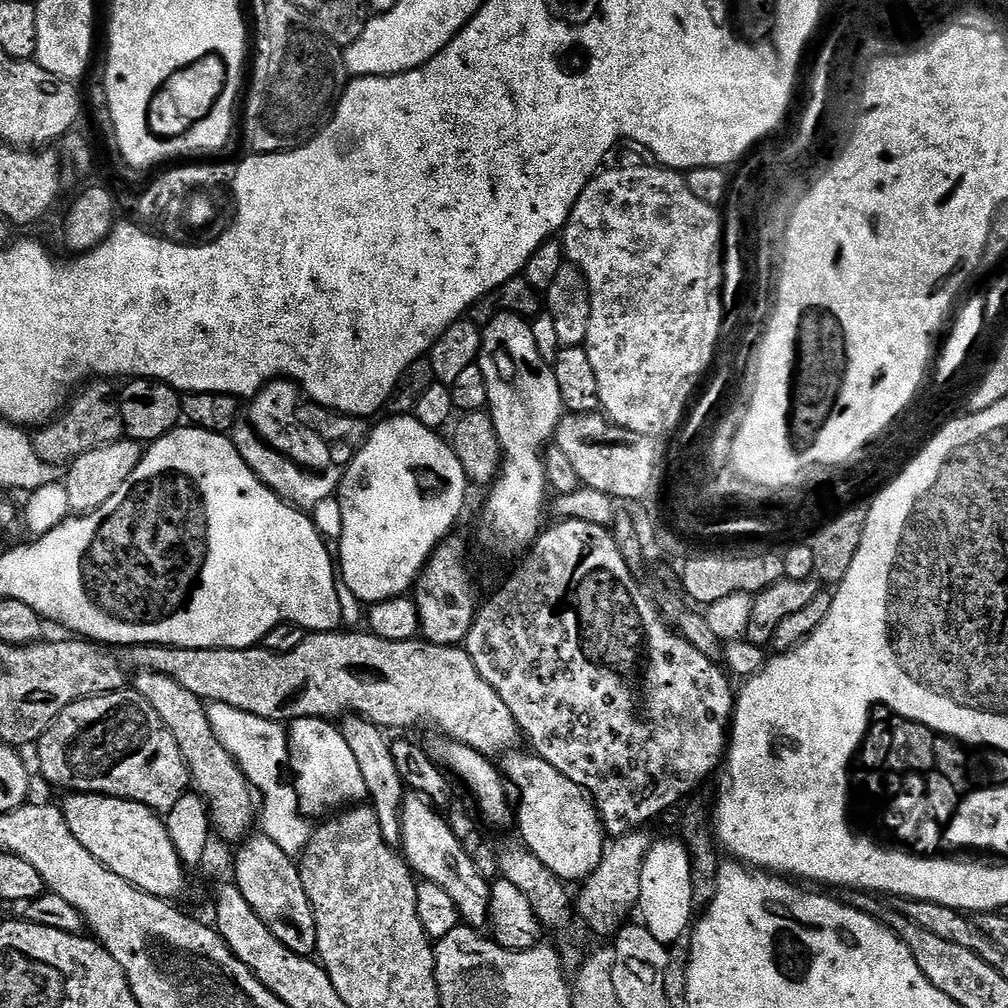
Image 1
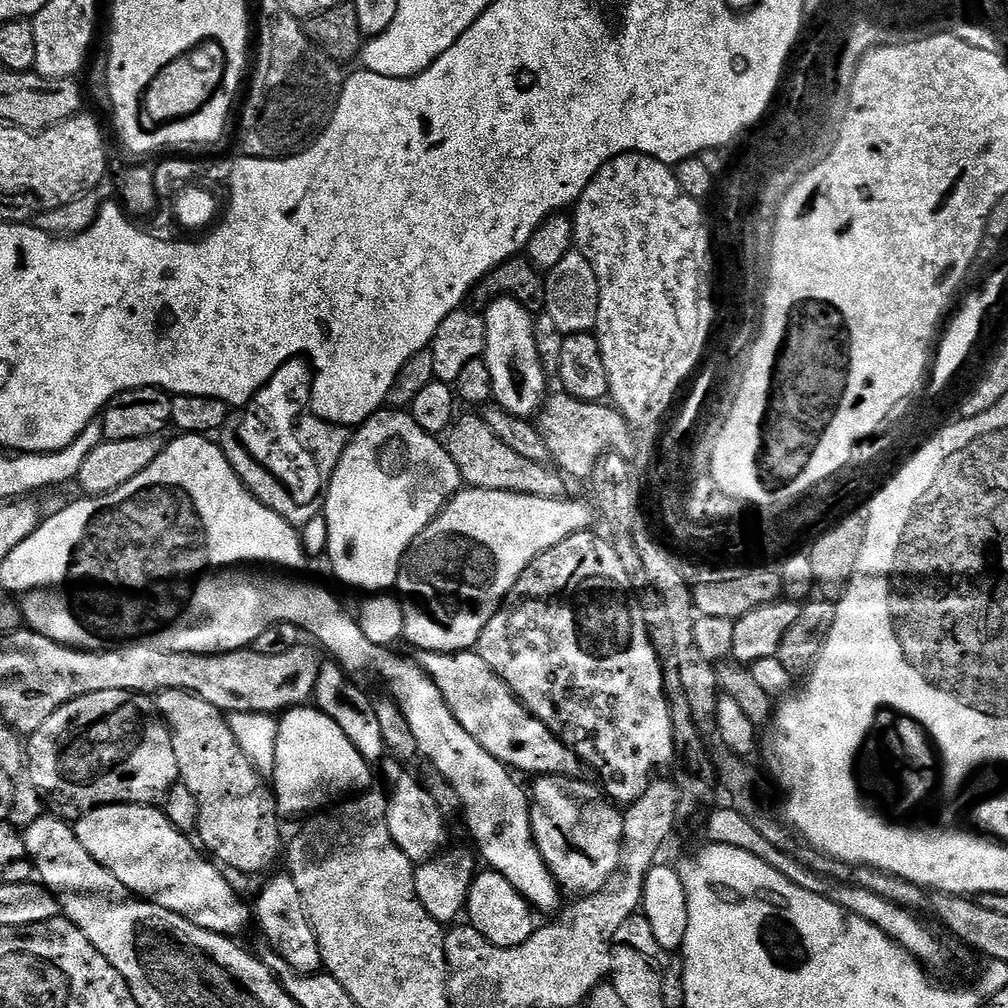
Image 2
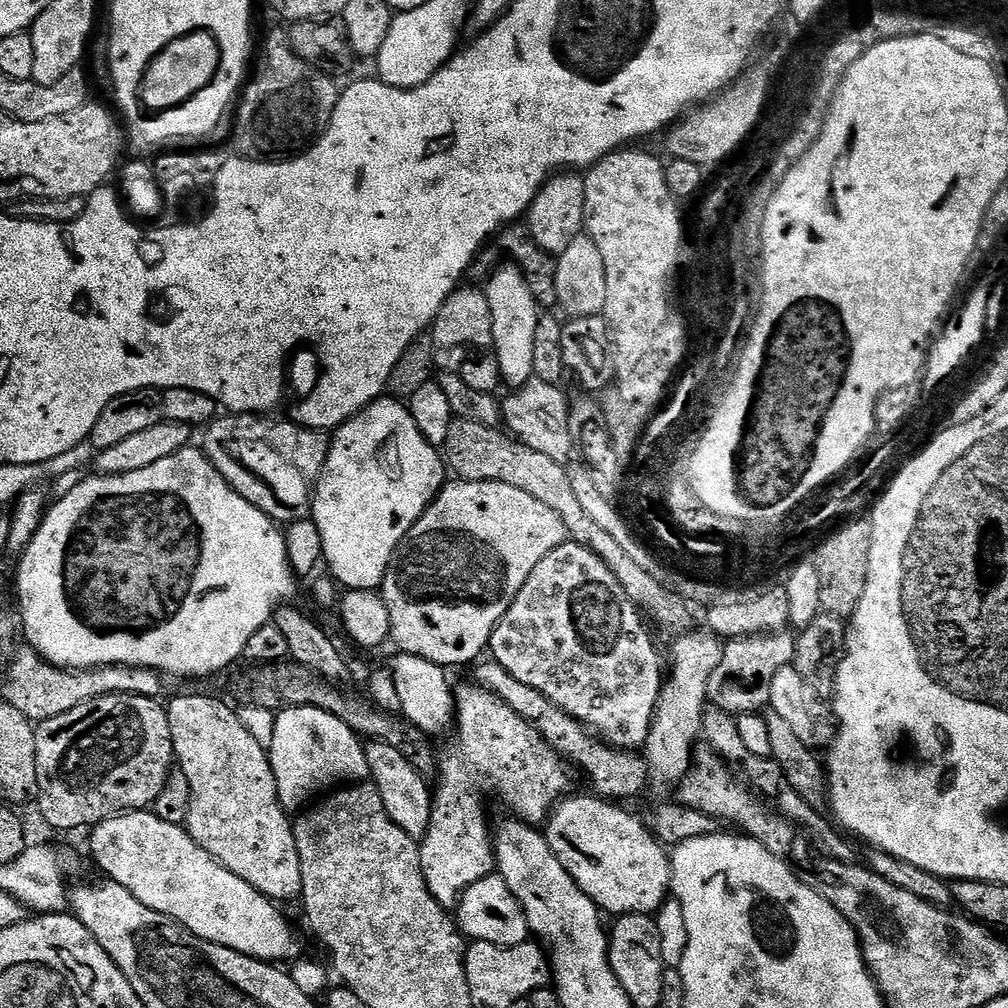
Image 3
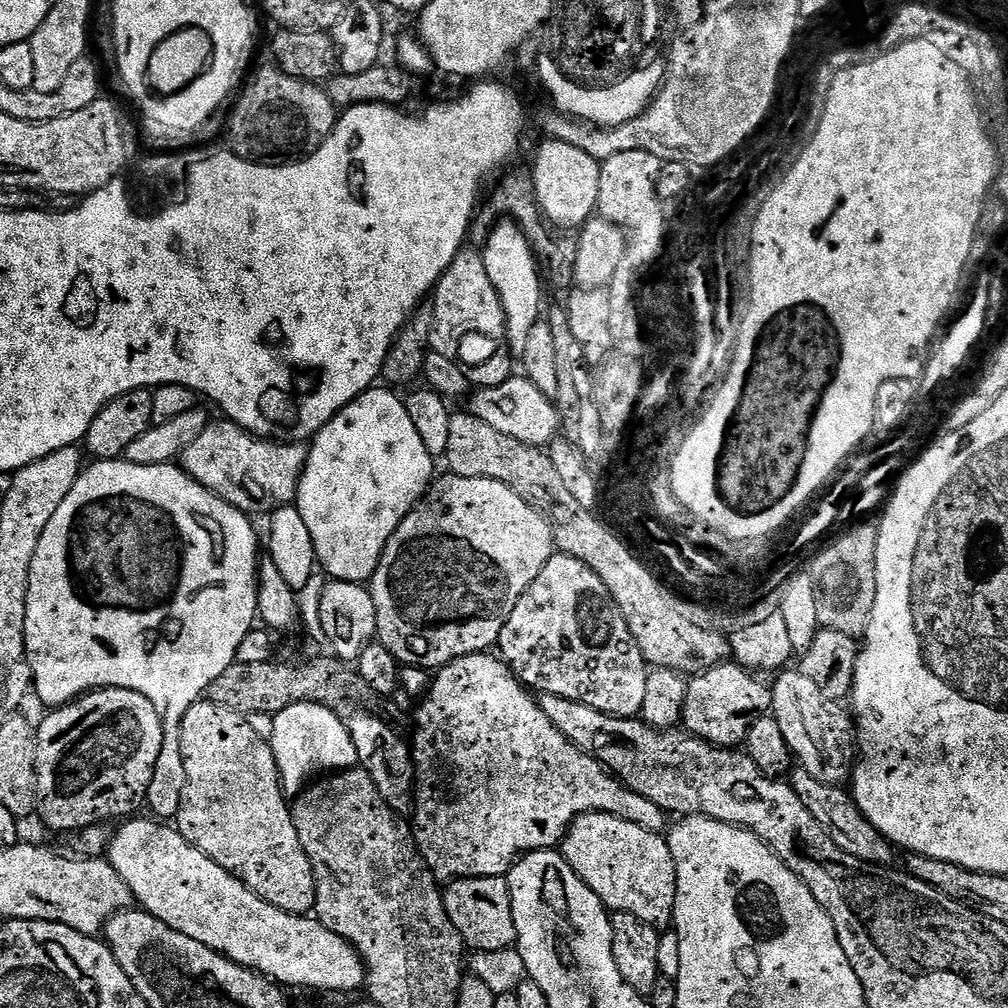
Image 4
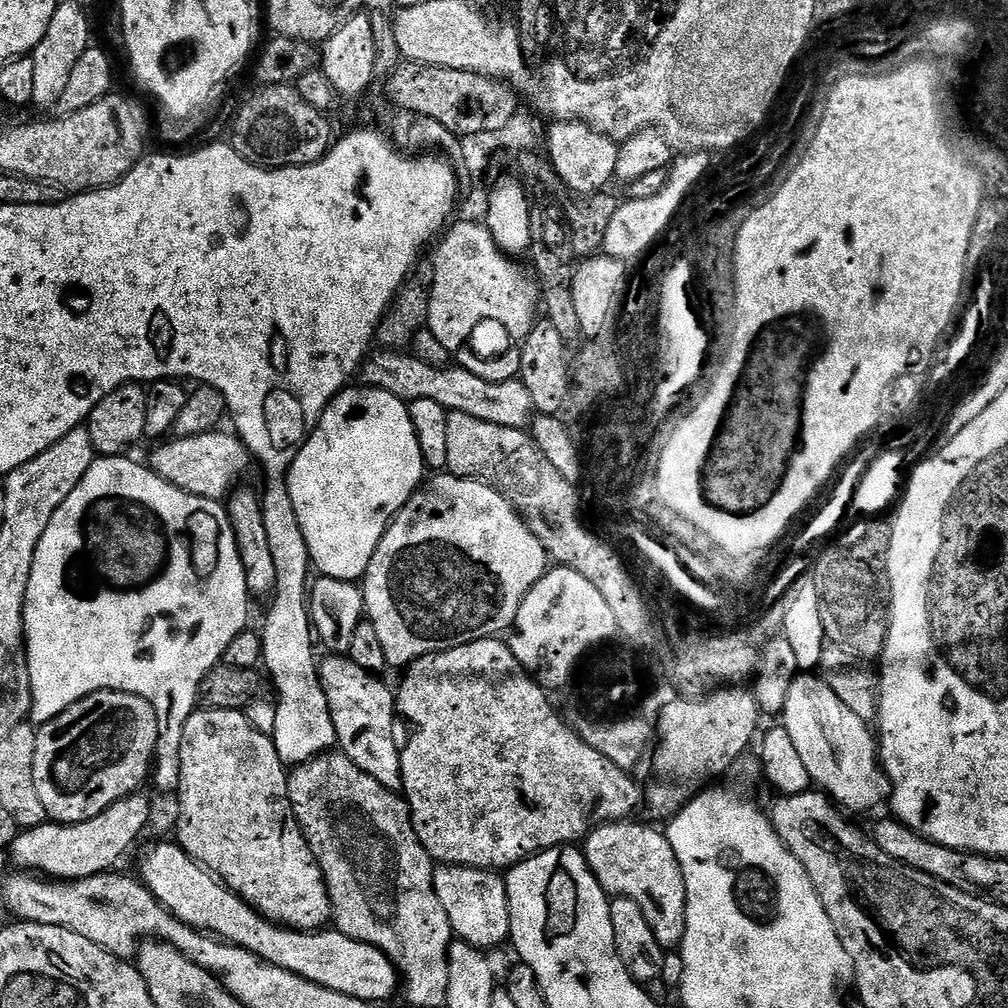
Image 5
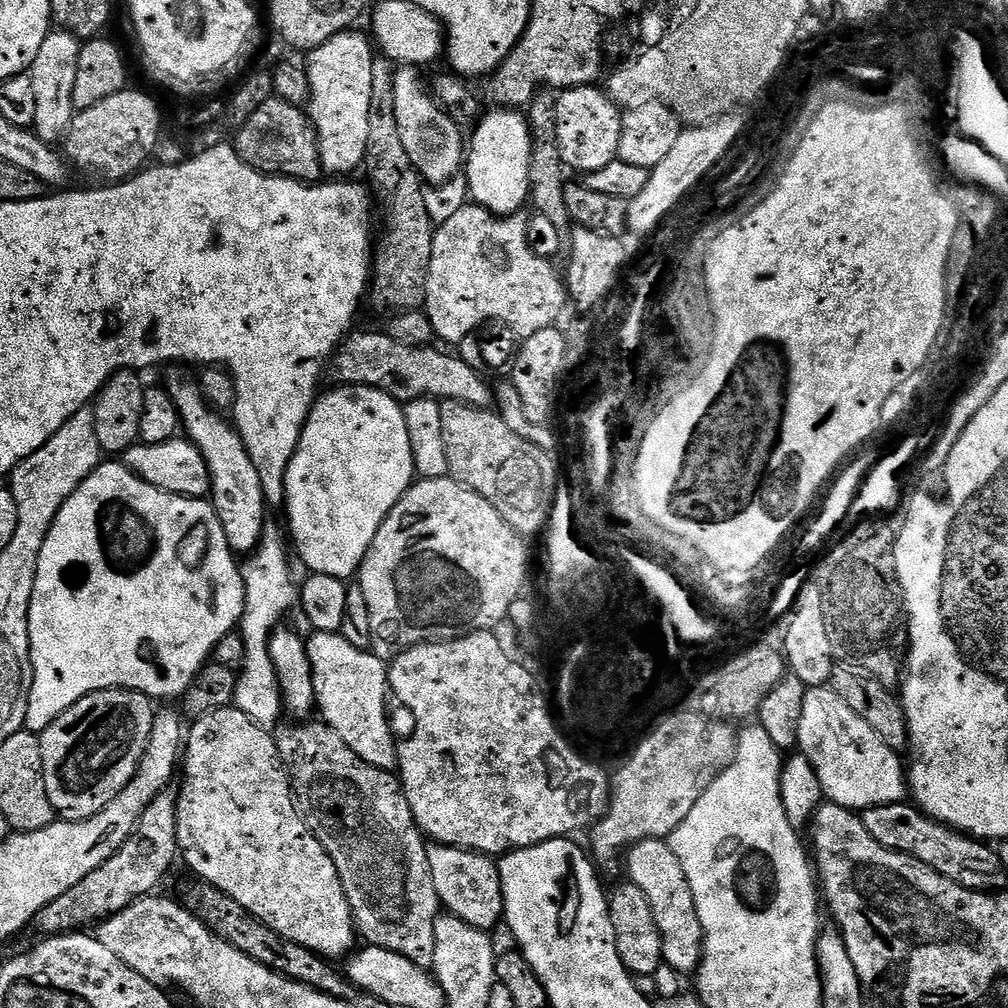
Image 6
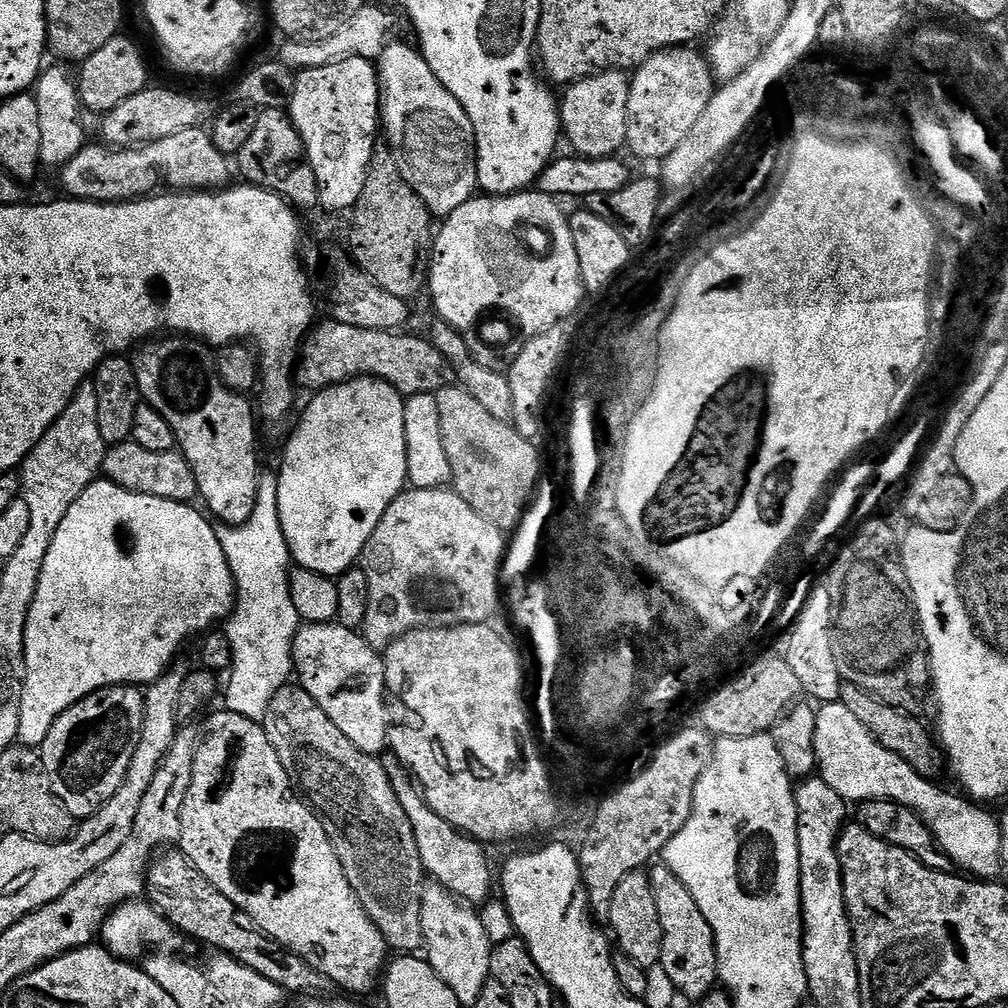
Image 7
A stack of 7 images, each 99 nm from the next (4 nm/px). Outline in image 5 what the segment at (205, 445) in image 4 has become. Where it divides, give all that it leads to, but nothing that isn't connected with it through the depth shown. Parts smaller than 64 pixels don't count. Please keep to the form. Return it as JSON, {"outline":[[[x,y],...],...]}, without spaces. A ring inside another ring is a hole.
{"outline":[[[215,430],[198,434],[194,437],[174,438],[159,443],[152,452],[150,467],[166,482],[178,486],[186,494],[194,494],[198,498],[210,498],[223,501],[233,491],[239,476],[248,472],[250,457],[248,448],[240,441],[240,437],[231,431]],[[233,483],[233,484],[232,484]]]}

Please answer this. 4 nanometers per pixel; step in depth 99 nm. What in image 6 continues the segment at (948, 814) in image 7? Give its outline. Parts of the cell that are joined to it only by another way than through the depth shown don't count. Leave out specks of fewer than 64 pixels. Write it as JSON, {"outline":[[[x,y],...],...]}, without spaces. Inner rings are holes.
{"outline":[[[831,687],[809,688],[802,698],[802,716],[798,722],[798,752],[805,756],[814,766],[814,774],[818,774],[818,782],[822,782],[822,790],[825,797],[831,803],[850,808],[863,810],[874,806],[886,806],[887,804],[901,803],[909,795],[910,789],[906,779],[906,768],[898,757],[897,749],[886,746],[838,694],[834,694]]]}

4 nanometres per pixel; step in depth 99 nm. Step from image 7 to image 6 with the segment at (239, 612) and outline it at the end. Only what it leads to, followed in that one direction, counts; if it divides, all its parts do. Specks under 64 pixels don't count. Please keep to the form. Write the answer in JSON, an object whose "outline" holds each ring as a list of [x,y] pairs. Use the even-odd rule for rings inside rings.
{"outline":[[[265,523],[259,546],[241,563],[241,576],[244,580],[244,606],[238,631],[245,643],[246,658],[237,675],[232,704],[263,729],[273,731],[279,725],[284,707],[277,672],[270,658],[269,640],[283,623],[282,618],[292,608],[295,609],[298,602],[298,588],[292,580],[290,562],[278,525]]]}

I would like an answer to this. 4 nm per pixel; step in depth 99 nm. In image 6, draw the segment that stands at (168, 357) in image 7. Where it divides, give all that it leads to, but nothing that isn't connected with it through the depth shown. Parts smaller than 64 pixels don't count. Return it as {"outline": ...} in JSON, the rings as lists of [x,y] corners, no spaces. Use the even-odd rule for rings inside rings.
{"outline":[[[176,366],[171,370],[173,372],[168,376],[166,387],[178,410],[187,439],[200,451],[202,458],[206,458],[206,466],[212,479],[210,502],[216,507],[218,522],[222,522],[226,542],[237,557],[247,557],[259,546],[264,534],[266,505],[262,478],[258,470],[254,470],[254,462],[250,462],[250,454],[244,449],[244,443],[233,421],[223,420],[225,417],[208,404],[197,377],[191,376],[188,373],[191,371],[184,366]]]}

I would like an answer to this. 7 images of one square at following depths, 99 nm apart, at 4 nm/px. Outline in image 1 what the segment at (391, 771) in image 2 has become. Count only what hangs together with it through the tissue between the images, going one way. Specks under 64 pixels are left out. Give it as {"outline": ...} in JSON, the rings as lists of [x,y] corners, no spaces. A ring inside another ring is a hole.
{"outline":[[[405,795],[404,809],[400,815],[402,820],[402,832],[400,834],[399,847],[402,851],[402,860],[421,881],[436,884],[454,902],[454,906],[460,912],[461,921],[469,928],[483,929],[489,923],[490,894],[492,884],[485,877],[474,870],[474,862],[466,850],[454,838],[454,830],[450,830],[447,819],[435,809],[429,807],[420,796]]]}

